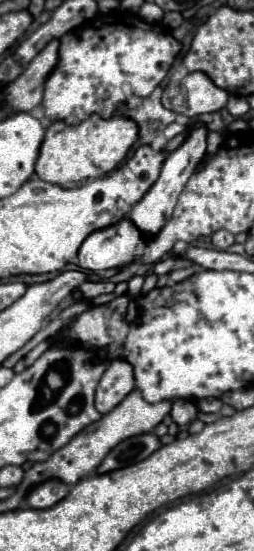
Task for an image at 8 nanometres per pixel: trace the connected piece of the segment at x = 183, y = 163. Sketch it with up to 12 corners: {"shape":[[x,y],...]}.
{"shape":[[197,124],[169,154],[157,182],[131,208],[143,234],[157,234],[207,150]]}

